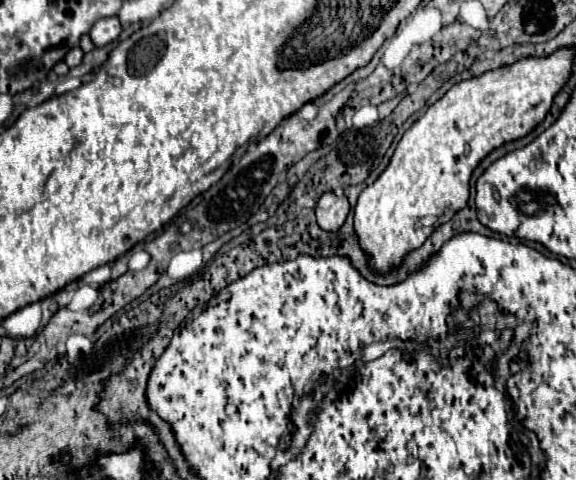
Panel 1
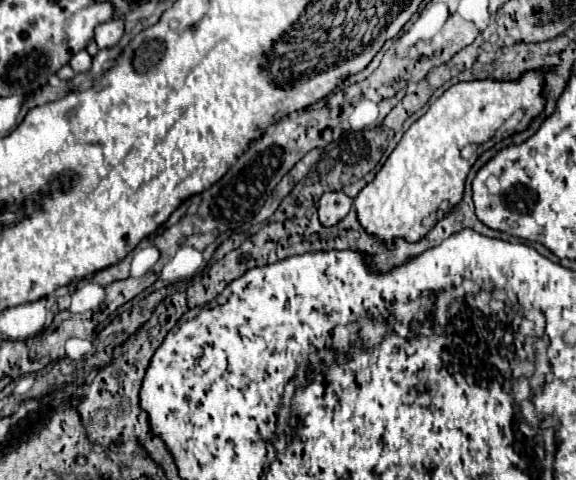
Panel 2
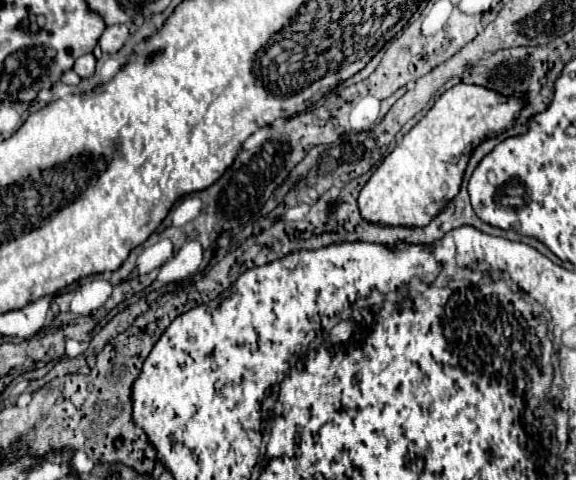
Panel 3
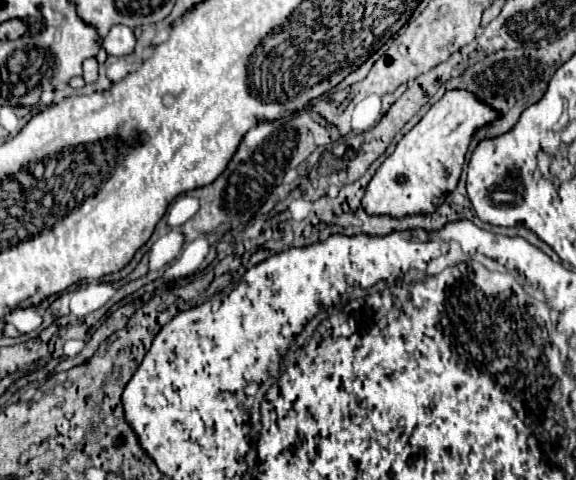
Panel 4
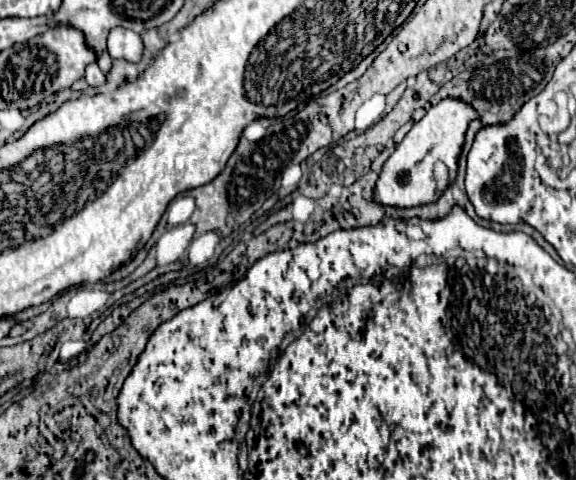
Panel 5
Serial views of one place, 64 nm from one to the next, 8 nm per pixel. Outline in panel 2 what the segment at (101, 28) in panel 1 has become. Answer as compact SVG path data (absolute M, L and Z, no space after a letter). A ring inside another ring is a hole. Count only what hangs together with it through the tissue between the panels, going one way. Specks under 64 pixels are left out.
M108 20L108 22L96 26L94 40L96 40L98 48L110 48L110 46L118 44L122 34L124 34L124 22L122 20Z

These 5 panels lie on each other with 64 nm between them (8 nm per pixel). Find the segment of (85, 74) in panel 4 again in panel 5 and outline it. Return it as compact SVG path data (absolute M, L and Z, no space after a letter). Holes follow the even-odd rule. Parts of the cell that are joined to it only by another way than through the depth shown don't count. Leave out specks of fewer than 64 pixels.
M96 62L88 64L84 78L86 78L86 82L88 82L90 86L102 86L102 84L104 84L104 72L98 68Z

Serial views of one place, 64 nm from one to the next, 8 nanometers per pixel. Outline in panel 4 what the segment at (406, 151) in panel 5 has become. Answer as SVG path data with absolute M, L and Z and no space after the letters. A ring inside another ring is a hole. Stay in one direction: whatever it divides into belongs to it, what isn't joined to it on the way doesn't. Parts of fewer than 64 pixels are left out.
M464 88L448 90L380 164L362 196L362 208L370 216L428 216L434 208L434 198L440 200L456 190L472 136L476 128L488 124L492 116L496 116L496 112L492 112L484 100L476 100L472 92L464 92Z

